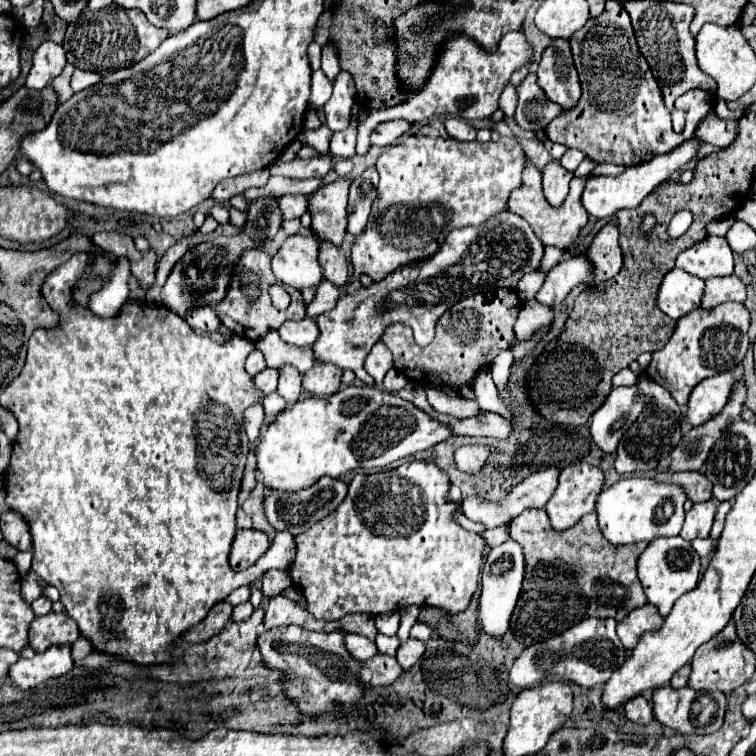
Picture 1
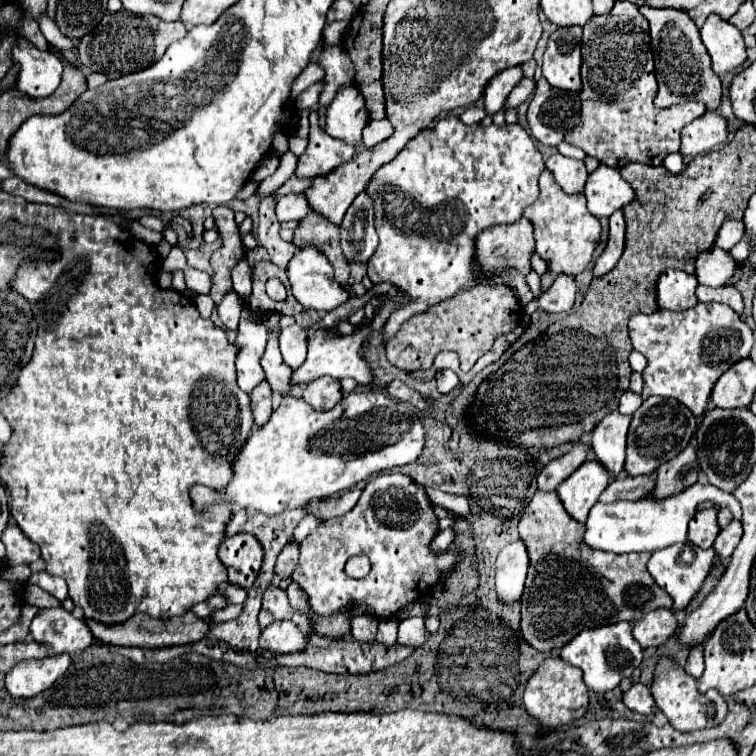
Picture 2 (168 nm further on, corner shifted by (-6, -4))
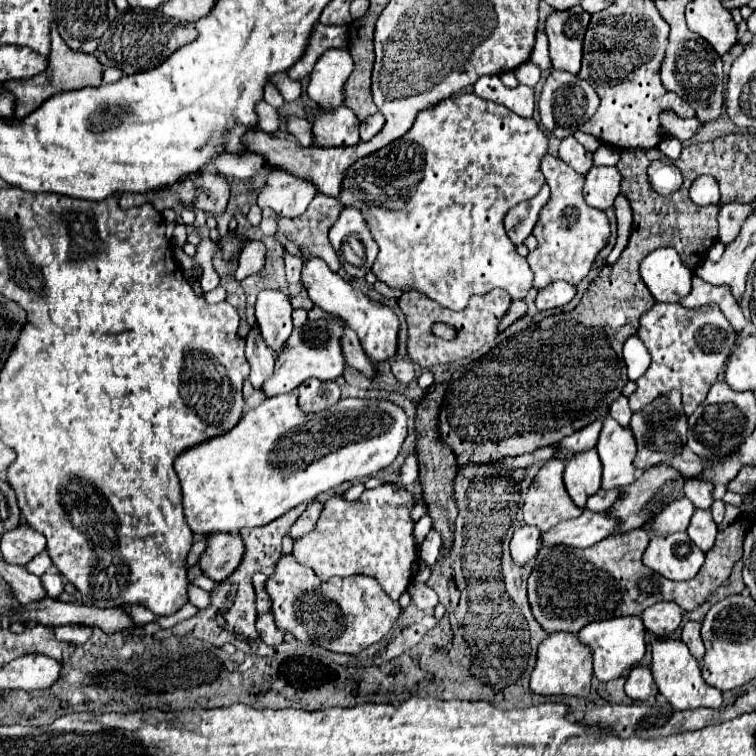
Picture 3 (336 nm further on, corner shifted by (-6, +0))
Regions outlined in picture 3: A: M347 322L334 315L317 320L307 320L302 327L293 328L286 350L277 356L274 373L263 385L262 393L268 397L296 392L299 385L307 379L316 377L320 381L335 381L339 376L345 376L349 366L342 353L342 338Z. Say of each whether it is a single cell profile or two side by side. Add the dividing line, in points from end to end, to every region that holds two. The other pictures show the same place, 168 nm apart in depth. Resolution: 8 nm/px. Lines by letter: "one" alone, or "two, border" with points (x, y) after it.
A: one

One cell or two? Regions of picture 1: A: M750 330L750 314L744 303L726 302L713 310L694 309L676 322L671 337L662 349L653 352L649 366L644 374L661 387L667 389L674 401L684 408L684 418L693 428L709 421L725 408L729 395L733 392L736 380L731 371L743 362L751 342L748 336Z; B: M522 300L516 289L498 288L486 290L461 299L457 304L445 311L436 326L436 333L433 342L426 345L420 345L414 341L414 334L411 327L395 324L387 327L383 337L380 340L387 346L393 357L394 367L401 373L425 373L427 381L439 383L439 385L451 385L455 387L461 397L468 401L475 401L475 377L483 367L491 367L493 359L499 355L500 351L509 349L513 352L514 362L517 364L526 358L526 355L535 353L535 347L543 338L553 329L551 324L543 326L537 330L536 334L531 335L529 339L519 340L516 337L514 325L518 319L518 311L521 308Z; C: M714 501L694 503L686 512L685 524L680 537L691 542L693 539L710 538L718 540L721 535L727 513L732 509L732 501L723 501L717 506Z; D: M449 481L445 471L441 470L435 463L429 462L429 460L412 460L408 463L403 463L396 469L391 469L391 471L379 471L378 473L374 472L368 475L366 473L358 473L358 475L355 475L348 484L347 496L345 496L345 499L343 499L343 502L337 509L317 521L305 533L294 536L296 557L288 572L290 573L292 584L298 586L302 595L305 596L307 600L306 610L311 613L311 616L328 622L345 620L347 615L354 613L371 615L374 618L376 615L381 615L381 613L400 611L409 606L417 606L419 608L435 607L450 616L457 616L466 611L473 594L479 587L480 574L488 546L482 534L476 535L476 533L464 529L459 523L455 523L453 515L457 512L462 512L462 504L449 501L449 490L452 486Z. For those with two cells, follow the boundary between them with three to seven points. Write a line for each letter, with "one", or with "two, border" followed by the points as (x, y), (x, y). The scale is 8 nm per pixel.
A: two, border (730, 372), (719, 372), (701, 380), (690, 392), (685, 408)
B: one
C: two, border (718, 506), (708, 534), (709, 537)
D: one

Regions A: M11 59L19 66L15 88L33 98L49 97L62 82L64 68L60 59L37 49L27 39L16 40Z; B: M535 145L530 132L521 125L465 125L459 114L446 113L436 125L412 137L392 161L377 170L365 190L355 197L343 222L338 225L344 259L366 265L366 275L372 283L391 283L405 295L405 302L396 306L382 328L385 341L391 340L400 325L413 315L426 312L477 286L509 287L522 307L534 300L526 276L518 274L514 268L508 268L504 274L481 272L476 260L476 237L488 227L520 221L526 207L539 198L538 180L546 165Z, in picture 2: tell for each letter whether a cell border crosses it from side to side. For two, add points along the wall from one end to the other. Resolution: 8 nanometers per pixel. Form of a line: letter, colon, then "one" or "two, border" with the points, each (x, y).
A: one
B: two, border (363, 190), (372, 197), (373, 225), (377, 233), (377, 246), (370, 256), (367, 266)

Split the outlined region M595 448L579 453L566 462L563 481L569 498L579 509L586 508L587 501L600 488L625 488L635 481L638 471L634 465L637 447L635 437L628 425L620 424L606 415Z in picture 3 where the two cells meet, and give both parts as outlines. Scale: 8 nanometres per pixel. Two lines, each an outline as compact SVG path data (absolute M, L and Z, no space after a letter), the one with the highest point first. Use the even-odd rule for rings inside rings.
M606 415L599 440L594 448L603 464L601 488L625 488L635 481L638 471L634 465L637 447L628 425L620 424Z
M594 448L566 462L563 481L569 498L579 509L586 508L587 501L601 488L602 472L603 464Z

